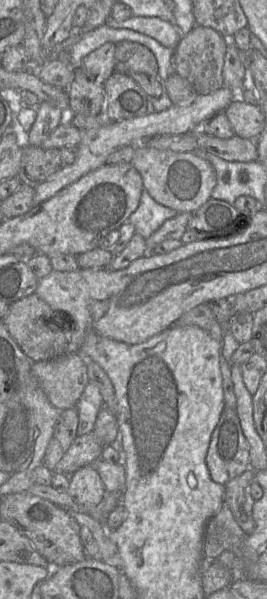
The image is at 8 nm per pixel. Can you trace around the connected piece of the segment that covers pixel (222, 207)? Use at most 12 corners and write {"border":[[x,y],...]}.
{"border":[[208,199],[187,224],[197,240],[222,239],[245,221],[232,204]]}

